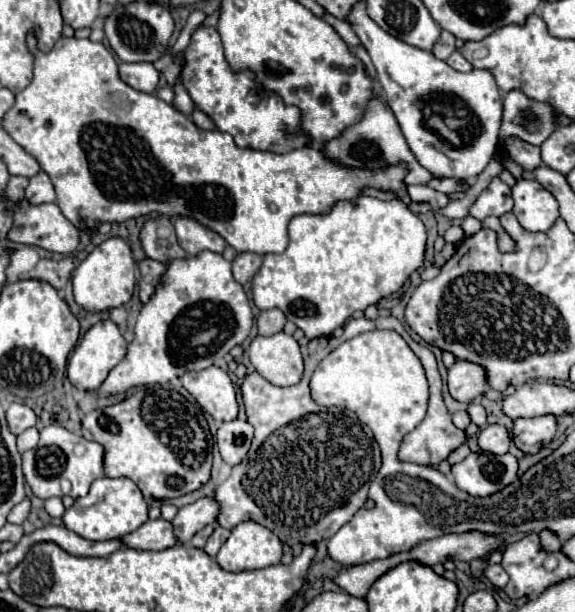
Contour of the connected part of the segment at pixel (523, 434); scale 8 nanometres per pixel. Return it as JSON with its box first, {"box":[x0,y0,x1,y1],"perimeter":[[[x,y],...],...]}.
{"box":[512,417,556,453],"perimeter":[[[556,417],[516,419],[512,439],[520,451],[538,453],[544,445],[552,441],[554,433],[556,433]]]}

